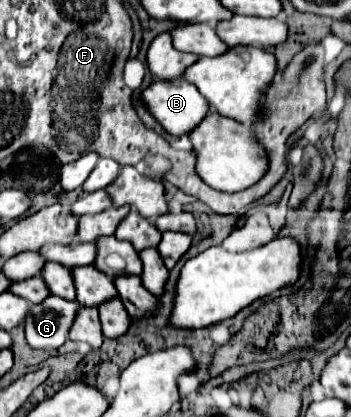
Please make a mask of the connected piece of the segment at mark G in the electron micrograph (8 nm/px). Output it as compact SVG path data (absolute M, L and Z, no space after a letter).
M49 295L25 317L25 339L33 349L59 349L67 341L79 303Z

